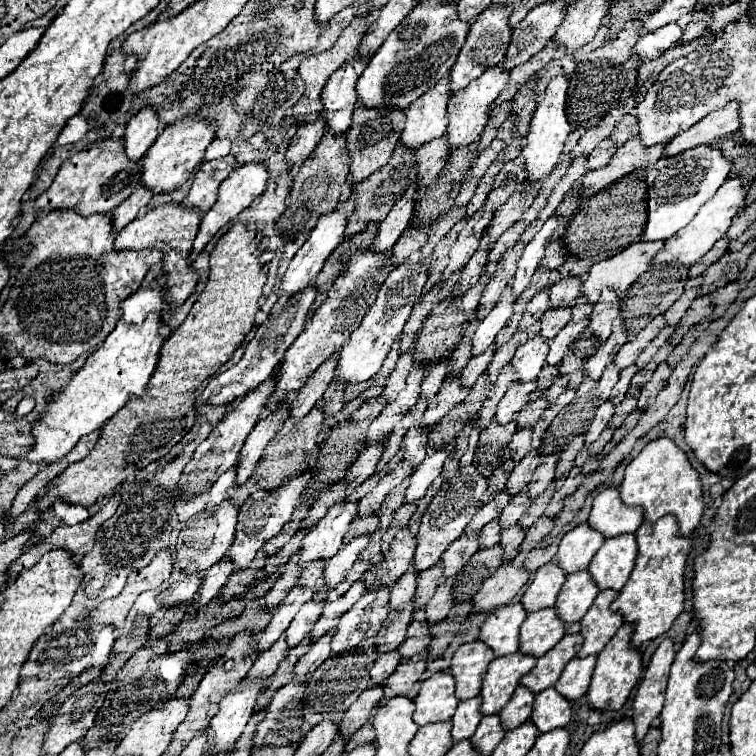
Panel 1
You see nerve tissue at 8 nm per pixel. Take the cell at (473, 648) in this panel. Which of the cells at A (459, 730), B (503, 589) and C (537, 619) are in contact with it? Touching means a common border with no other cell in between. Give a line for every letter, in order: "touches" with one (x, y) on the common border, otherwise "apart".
A: touches (469, 698)
B: apart
C: apart

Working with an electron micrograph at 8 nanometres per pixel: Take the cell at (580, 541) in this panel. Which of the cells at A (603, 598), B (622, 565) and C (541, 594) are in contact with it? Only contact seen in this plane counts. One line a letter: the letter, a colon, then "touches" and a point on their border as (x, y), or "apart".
A: apart
B: touches (595, 553)
C: touches (560, 567)

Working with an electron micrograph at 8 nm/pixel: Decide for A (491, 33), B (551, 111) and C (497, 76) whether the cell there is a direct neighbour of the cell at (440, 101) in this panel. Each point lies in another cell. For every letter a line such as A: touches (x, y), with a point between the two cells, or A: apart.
A: touches (449, 85)
B: apart
C: touches (447, 114)

